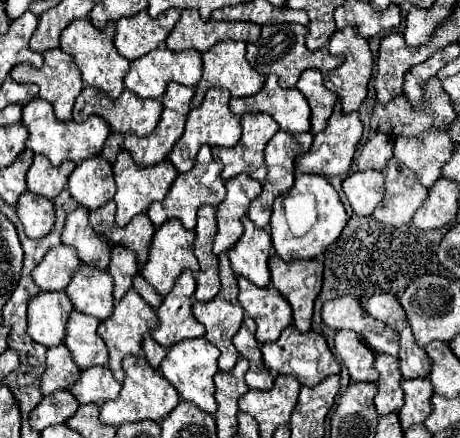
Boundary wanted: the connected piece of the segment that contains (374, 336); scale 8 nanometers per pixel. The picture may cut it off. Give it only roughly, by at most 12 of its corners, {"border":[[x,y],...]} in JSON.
{"border":[[334,298],[322,320],[354,330],[374,352],[398,356],[398,332],[356,298]]}

